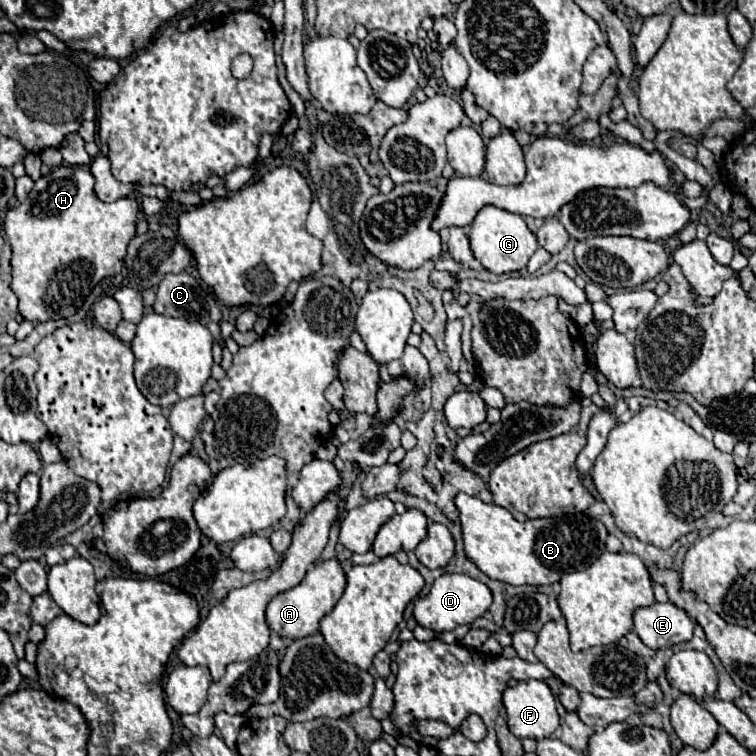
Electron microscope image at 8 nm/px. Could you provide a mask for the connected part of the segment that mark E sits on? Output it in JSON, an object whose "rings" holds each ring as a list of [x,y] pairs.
{"rings":[[[655,603],[637,609],[633,615],[639,639],[651,649],[665,649],[693,637],[695,621],[673,603]]]}

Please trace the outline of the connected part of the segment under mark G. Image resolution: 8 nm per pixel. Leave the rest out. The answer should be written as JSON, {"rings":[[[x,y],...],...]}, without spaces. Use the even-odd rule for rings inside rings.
{"rings":[[[487,205],[477,213],[477,217],[475,217],[475,221],[471,223],[471,229],[469,229],[469,241],[471,241],[473,255],[481,261],[481,265],[485,269],[489,269],[495,275],[525,269],[529,257],[539,247],[535,233],[529,231],[529,227],[525,225],[521,215],[503,211],[503,209],[493,207],[493,205]]]}

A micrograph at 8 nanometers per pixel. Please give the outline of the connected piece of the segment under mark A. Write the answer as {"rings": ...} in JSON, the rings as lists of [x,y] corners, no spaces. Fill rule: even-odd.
{"rings":[[[329,559],[329,561],[321,561],[317,565],[313,565],[305,579],[289,589],[289,591],[283,591],[279,593],[277,597],[271,599],[271,603],[267,605],[267,623],[269,627],[285,637],[285,639],[303,639],[307,635],[313,635],[319,631],[319,621],[321,617],[325,617],[339,601],[339,597],[343,595],[343,589],[347,585],[347,579],[345,579],[345,573],[343,573],[343,567],[337,559]]]}

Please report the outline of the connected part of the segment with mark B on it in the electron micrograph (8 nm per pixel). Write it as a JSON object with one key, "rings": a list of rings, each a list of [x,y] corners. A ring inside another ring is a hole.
{"rings":[[[459,493],[455,497],[459,509],[465,553],[491,579],[509,585],[553,585],[563,573],[591,567],[607,549],[607,529],[599,519],[585,513],[563,515],[551,519],[517,521],[499,505],[483,503],[479,497]]]}

